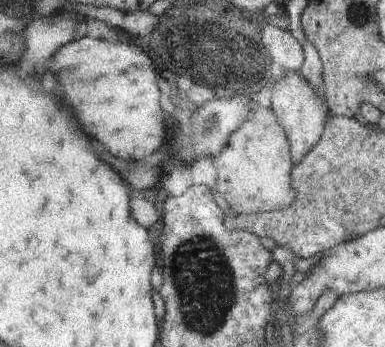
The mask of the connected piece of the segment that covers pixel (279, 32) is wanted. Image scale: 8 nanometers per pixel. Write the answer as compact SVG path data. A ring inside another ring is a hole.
M263 20L262 45L271 61L282 66L282 71L299 72L304 65L303 47L288 28L280 28Z

